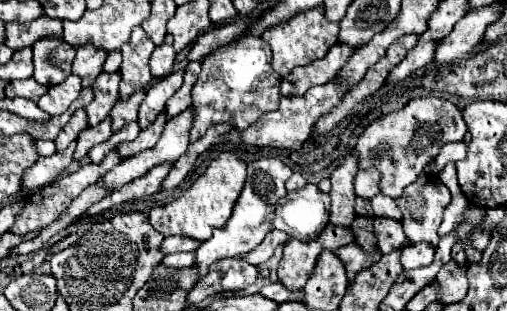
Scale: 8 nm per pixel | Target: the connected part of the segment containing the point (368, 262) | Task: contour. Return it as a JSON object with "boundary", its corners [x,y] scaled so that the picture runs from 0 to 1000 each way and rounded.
{"boundary":[[[690,778],[690,791],[675,791],[675,804],[659,804],[659,817],[675,836],[679,862],[682,862],[682,887],[686,887],[686,913],[698,907],[698,887],[710,875],[710,868],[722,868],[730,862],[738,842],[746,842],[746,830],[753,830],[750,804],[742,804],[738,817],[722,817],[706,778]]]}

